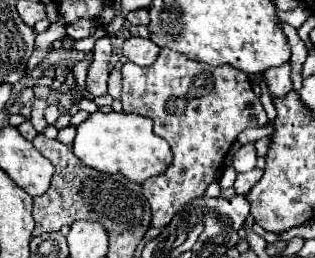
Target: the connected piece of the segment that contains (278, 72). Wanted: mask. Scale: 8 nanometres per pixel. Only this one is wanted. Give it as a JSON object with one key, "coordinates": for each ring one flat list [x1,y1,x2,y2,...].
{"coordinates":[[286,62,284,66,278,66,278,68,268,68,264,74,266,74,268,88,270,88,272,96,284,96,292,90,292,80,290,80,292,66,290,66,290,62]]}

